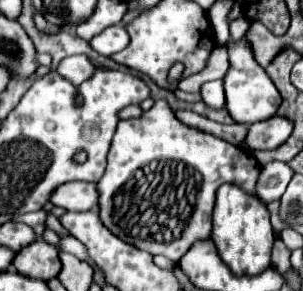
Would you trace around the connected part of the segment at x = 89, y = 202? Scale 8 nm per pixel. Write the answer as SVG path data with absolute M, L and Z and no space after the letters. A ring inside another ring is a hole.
M64 183L52 193L50 201L58 207L64 207L66 211L88 211L98 205L98 189L96 183Z

